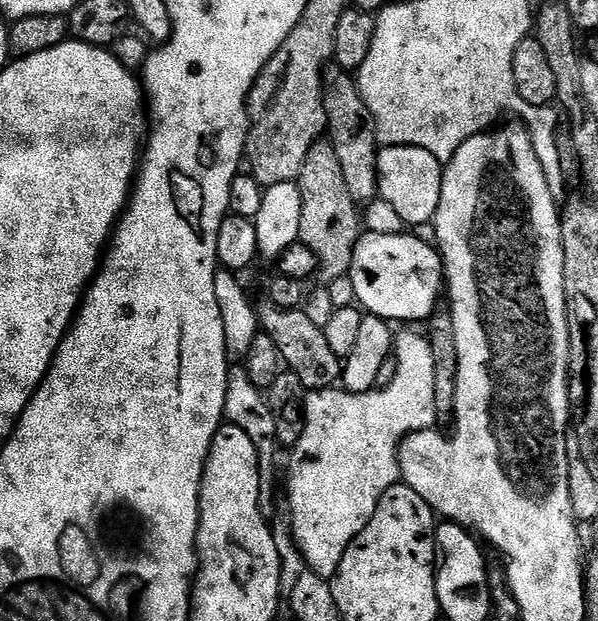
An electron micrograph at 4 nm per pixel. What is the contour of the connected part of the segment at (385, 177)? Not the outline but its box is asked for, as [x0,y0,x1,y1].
[377,145,444,227]

